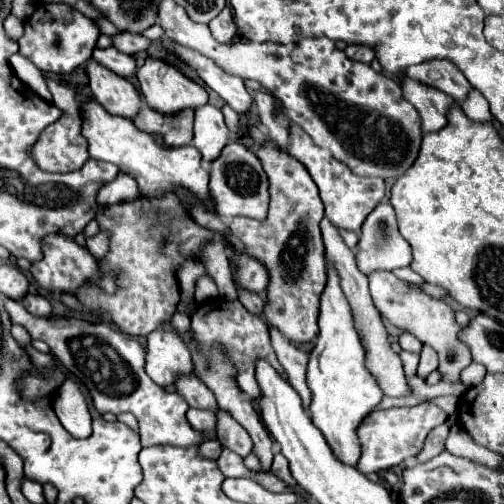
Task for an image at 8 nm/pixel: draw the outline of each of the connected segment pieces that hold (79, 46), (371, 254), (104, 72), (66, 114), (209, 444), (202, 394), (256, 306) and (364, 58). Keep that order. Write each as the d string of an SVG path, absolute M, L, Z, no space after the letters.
M38 3L34 13L24 21L24 35L18 39L20 55L28 57L40 71L70 73L92 57L100 29L96 21L88 19L66 3Z
M380 203L376 205L376 209L366 217L362 229L360 229L360 243L358 243L358 251L356 251L356 261L358 261L358 269L368 275L372 271L392 271L398 267L406 267L412 263L412 251L408 241L398 233L398 225L396 225L396 215L390 203Z
M90 61L86 67L94 99L112 115L134 119L144 107L138 89L124 77Z
M46 81L48 89L52 93L52 103L62 111L62 117L52 123L50 127L46 127L38 139L38 143L34 145L34 161L50 173L70 173L70 171L78 171L86 161L88 161L88 143L86 139L80 135L80 113L78 113L78 101L76 101L76 93L74 89L60 85L56 81Z
M212 439L212 441L206 441L206 443L202 443L202 447L200 447L200 453L202 453L204 457L218 459L218 455L220 455L220 443L218 443L216 439Z
M192 373L192 375L184 375L176 381L176 391L188 399L188 405L190 407L196 407L196 409L208 409L212 413L218 413L220 407L212 395L212 391L208 387L204 387L204 383Z
M238 287L238 293L240 293L240 303L248 311L262 315L262 311L264 311L264 295L254 295L254 293L250 293L246 289L240 289L240 287Z
M350 45L344 49L344 53L348 55L348 59L352 61L360 61L360 63L370 63L374 59L374 51L362 45Z

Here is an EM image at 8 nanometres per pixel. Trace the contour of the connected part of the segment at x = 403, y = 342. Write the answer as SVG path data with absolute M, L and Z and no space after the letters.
M402 333L398 343L400 343L400 347L402 347L402 349L412 351L412 353L420 353L420 349L422 349L422 343L420 343L412 333Z

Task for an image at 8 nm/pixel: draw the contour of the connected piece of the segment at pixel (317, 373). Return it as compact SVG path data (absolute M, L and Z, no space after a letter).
M328 265L328 283L320 301L318 327L320 327L318 341L310 353L310 363L308 363L308 387L312 389L312 397L314 397L310 405L310 417L312 417L312 423L322 431L326 443L332 445L332 453L336 455L336 459L340 459L344 465L356 467L360 459L360 441L356 437L356 429L360 421L382 401L382 391L380 387L376 387L376 381L372 379L372 375L368 375L364 367L364 349L360 345L358 333L352 323L352 309L344 299L344 293L340 291L336 269L332 269L330 265Z

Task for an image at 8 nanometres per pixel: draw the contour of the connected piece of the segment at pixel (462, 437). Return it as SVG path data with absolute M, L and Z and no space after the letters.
M454 425L450 429L450 435L446 439L446 449L448 453L456 455L456 457L464 457L464 459L472 459L480 465L492 467L492 469L500 469L502 467L502 455L474 443L470 439L470 435L466 435L466 431L460 425Z

